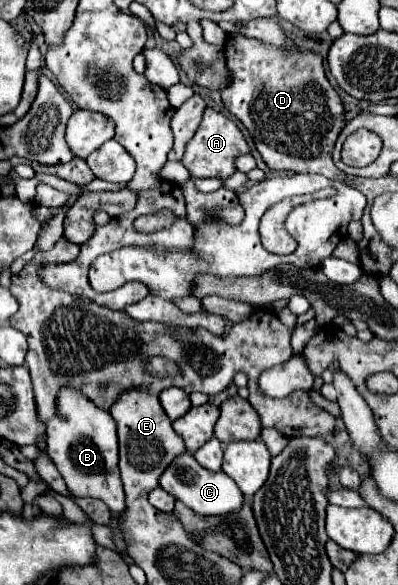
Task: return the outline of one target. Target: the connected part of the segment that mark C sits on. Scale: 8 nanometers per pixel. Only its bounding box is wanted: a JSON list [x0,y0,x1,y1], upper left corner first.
[159,452,243,516]

